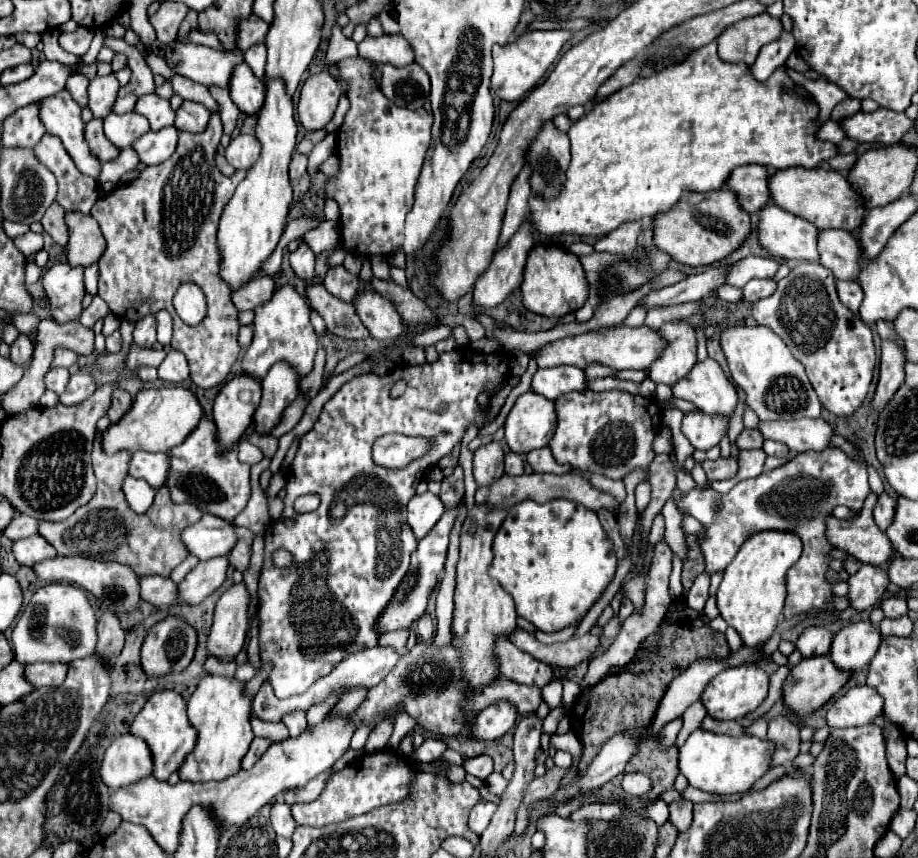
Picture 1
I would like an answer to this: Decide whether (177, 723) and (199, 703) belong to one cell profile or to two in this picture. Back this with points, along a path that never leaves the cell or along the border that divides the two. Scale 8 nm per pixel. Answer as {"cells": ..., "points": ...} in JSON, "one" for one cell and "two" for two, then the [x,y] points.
{"cells":"two","points":[[178,772],[182,760],[185,760],[185,757],[194,749],[194,744],[197,742],[197,732],[194,732],[188,720],[187,697]]}

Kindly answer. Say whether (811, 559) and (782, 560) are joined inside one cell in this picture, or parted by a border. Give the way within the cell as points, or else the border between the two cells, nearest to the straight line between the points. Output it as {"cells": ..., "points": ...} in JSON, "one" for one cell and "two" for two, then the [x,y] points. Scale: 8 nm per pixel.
{"cells":"two","points":[[789,533],[797,535],[802,541],[802,555],[797,564],[787,571],[784,580],[786,588]]}

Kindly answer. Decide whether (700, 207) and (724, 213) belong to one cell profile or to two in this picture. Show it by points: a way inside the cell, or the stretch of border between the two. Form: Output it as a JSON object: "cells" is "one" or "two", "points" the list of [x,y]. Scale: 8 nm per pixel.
{"cells":"one","points":[[712,208]]}

